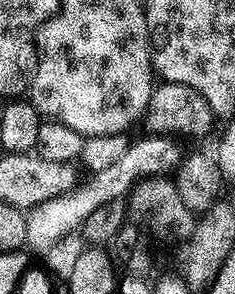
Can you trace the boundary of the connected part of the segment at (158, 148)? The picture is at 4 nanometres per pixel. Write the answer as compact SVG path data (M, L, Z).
M144 135L144 140L132 139L128 143L125 154L119 161L113 162L109 170L90 173L84 182L76 183L72 192L66 192L55 198L49 198L47 202L41 202L36 208L26 213L27 218L27 242L28 249L33 248L37 252L47 252L58 240L69 235L71 231L82 229L85 218L97 210L102 204L114 204L122 201L130 193L136 182L146 177L156 177L158 174L167 174L178 165L181 159L181 151L174 139L170 136Z

